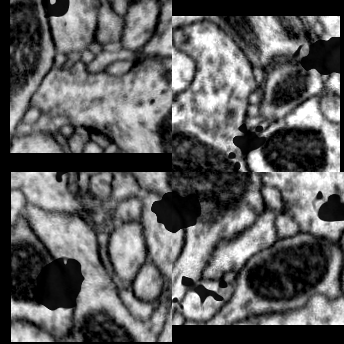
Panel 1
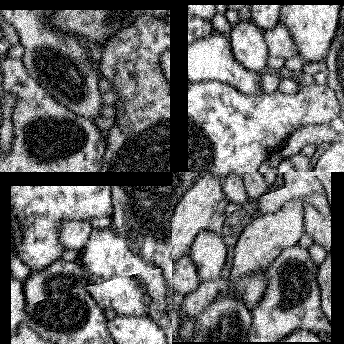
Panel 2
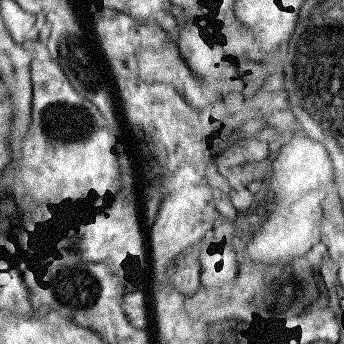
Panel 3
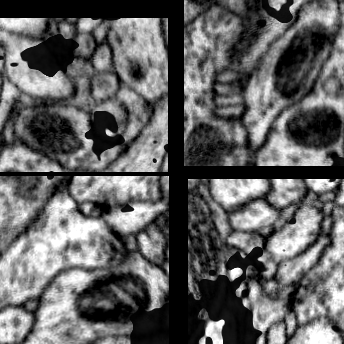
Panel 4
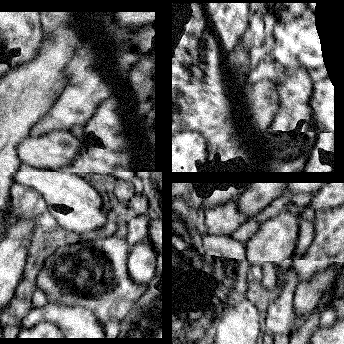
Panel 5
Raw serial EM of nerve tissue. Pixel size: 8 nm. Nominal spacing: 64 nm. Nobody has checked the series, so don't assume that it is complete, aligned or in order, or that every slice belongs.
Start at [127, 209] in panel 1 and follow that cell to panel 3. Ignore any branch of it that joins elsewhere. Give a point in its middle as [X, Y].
[222, 228]

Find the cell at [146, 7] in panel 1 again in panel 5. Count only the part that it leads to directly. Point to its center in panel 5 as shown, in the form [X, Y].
[272, 246]

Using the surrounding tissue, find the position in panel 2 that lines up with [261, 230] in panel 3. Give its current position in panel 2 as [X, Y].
[252, 228]

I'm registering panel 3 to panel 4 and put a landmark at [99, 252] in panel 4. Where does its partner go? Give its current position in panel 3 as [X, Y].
[87, 247]

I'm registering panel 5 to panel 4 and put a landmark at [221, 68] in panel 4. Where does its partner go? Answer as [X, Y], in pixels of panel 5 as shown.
[202, 65]

